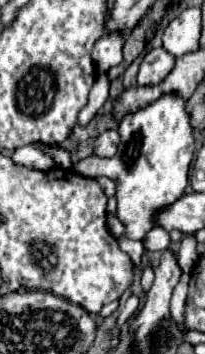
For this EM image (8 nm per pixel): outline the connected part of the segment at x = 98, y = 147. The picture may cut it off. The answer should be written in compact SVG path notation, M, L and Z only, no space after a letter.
M105 130L97 136L93 152L101 158L111 158L117 152L117 144L119 144L119 132L117 130Z

